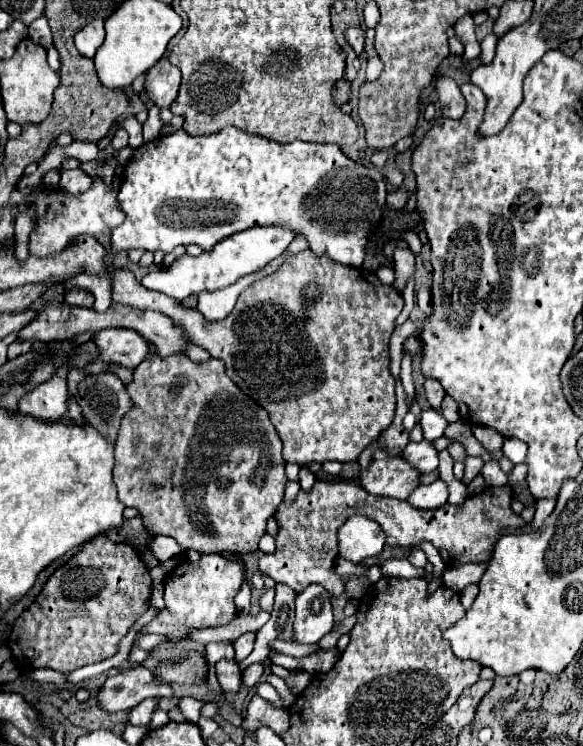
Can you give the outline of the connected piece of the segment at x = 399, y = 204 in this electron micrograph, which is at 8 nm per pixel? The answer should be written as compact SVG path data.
M404 187L394 192L388 192L386 203L393 209L402 209L408 201L408 190Z

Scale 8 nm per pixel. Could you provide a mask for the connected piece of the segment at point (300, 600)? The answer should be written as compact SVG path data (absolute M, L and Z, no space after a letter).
M308 585L296 597L294 639L296 643L318 643L334 627L332 595L322 585Z

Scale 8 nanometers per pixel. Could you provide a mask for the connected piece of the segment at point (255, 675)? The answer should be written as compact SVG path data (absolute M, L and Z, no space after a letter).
M254 663L242 671L242 683L252 689L260 681L260 663Z

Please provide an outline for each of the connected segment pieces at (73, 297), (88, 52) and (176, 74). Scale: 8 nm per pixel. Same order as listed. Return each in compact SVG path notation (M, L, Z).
M74 289L64 297L64 303L70 305L70 307L92 307L94 295L88 293L86 289Z
M96 19L92 23L88 23L84 29L80 29L74 37L76 41L76 47L78 51L84 55L84 57L94 57L96 49L102 45L104 41L104 21L102 19Z
M162 57L146 77L146 91L148 97L158 107L170 107L170 103L176 99L178 87L180 87L180 69L174 67L166 57Z

